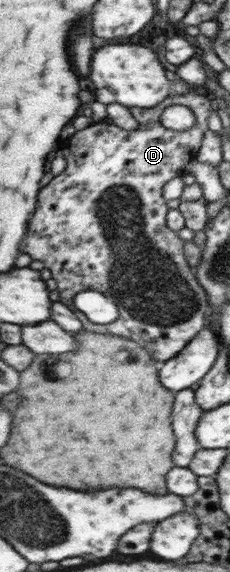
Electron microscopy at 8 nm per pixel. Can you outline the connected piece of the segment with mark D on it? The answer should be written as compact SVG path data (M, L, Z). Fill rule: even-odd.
M189 90L182 95L165 97L161 104L153 108L128 110L137 121L135 129L119 128L106 119L91 123L69 137L67 147L63 147L67 166L41 191L41 201L29 225L27 239L23 241L25 249L21 251L32 259L43 262L44 267L51 271L53 279L57 281L59 301L73 310L83 331L131 339L141 345L141 349L147 351L155 361L167 361L182 351L199 333L199 329L205 325L205 315L209 307L205 301L205 291L201 289L200 283L195 283L195 277L185 263L184 242L175 230L165 227L165 213L168 211L161 196L161 189L167 181L182 175L185 164L194 159L197 149L200 149L199 143L203 143L203 135L208 131L208 118L213 110L213 103ZM170 105L189 107L195 117L193 127L177 131L161 126L159 116L163 109ZM87 290L98 291L113 300L118 317L112 323L100 325L88 322L73 306L73 295Z

